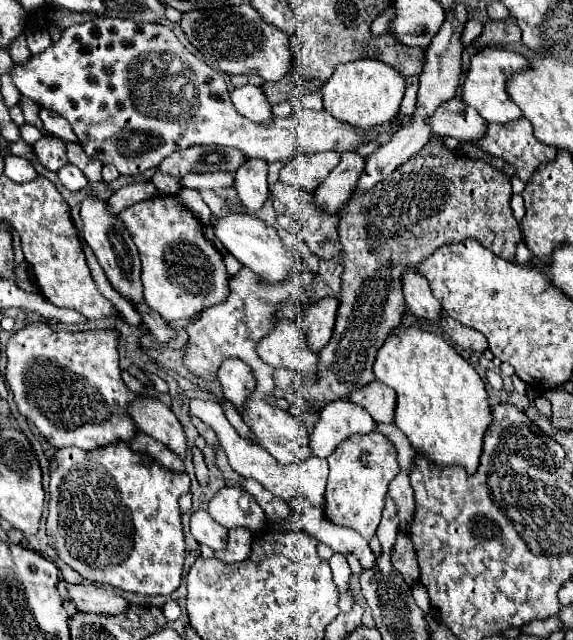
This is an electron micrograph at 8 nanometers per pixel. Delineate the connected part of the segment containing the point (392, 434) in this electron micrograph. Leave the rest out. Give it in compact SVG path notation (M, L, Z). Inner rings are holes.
M378 425L378 431L384 433L384 435L396 445L400 469L406 471L406 473L410 473L410 467L412 467L412 463L414 463L414 449L412 449L412 445L408 443L408 437L406 437L396 425Z

